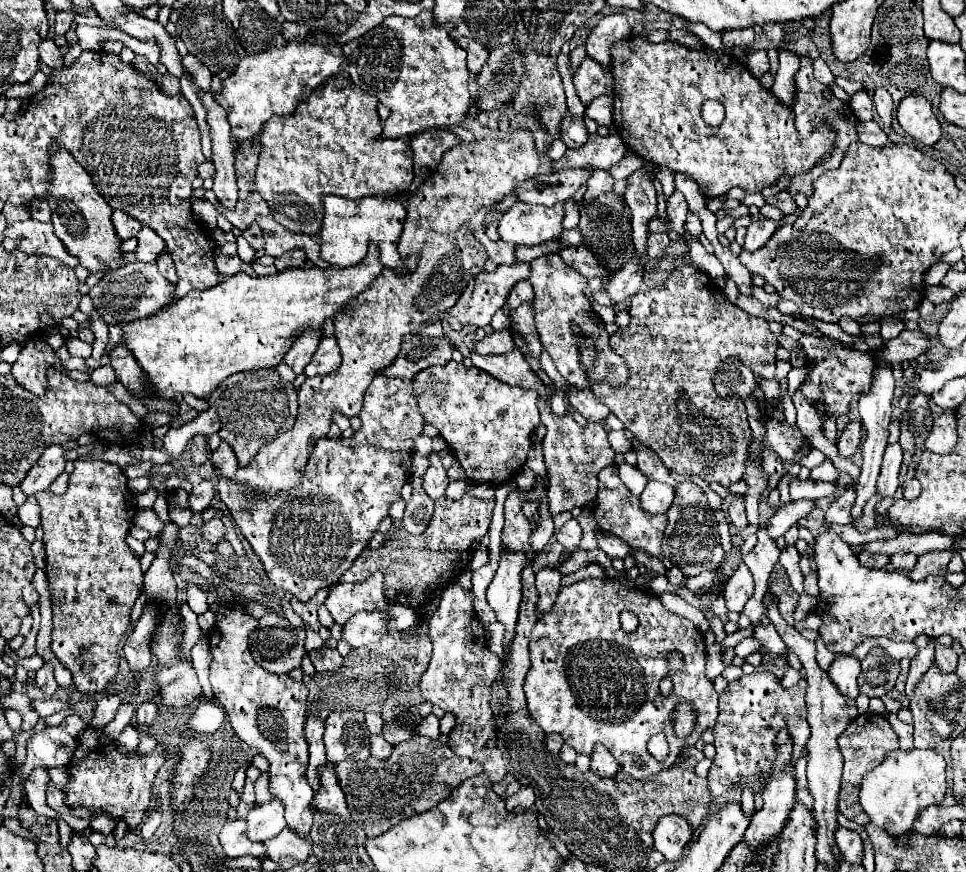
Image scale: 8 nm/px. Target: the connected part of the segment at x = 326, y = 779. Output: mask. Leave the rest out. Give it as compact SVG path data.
M322 767L320 769L322 779L320 779L320 789L314 793L314 801L312 807L316 811L322 813L334 813L340 817L350 817L348 815L348 807L344 803L344 793L340 791L340 785L336 783L336 773L332 771L332 767Z

